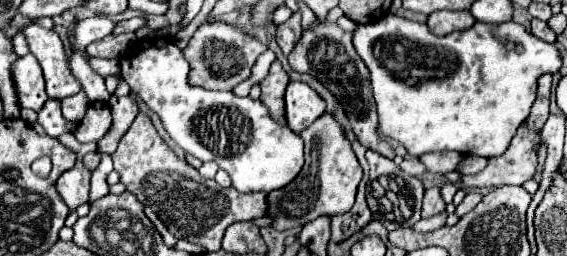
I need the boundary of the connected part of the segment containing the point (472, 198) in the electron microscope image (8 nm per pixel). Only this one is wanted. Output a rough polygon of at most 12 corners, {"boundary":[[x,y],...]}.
{"boundary":[[467,192],[463,202],[457,206],[455,214],[461,218],[483,196],[479,192]]}

